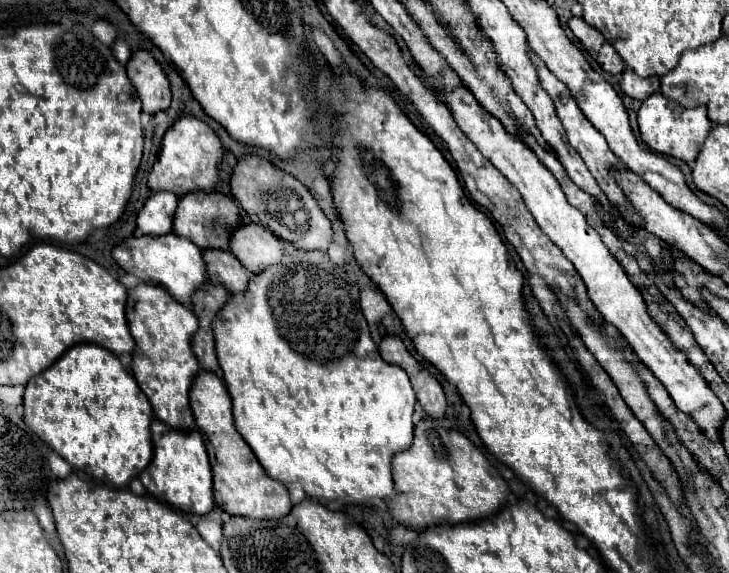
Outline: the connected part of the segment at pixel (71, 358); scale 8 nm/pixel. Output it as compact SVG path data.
M79 344L67 350L53 366L29 380L23 396L25 424L61 458L65 458L75 470L85 472L101 482L113 484L113 488L125 488L137 478L153 458L151 422L153 410L149 400L139 390L135 378L125 372L119 358L109 350L93 344Z

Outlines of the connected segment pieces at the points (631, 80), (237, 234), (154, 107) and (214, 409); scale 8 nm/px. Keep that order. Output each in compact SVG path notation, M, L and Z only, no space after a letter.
M623 70L621 74L621 82L619 82L621 90L635 98L635 100L645 100L647 96L659 92L659 76L649 76L649 78L639 78L633 70Z
M247 224L235 230L231 250L251 274L261 274L265 268L281 264L285 256L285 248L279 238L259 224Z
M149 52L133 54L125 68L127 68L129 80L133 82L137 94L141 98L145 114L155 116L157 112L169 108L169 104L171 104L169 80Z
M199 370L195 384L191 386L191 392L189 392L189 400L191 400L191 410L195 416L197 428L203 436L203 442L211 458L213 490L215 490L215 500L219 508L229 516L245 516L245 518L261 518L261 520L285 518L285 514L291 510L289 492L283 484L279 484L277 480L265 474L249 444L235 430L231 398L225 386L221 384L221 378L205 370Z

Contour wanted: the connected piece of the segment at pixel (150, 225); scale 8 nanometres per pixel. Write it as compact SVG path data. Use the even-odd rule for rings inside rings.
M155 192L149 196L137 216L139 234L163 236L173 230L173 218L177 212L179 198L169 192Z

